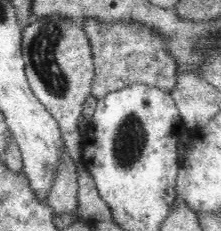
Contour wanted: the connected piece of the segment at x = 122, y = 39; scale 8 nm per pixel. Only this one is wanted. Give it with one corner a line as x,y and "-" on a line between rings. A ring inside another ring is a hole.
89,18
82,22
82,28
89,38
92,49
95,75
91,90
95,98
101,99
109,93
141,83
159,87
169,93
177,85
177,58
165,50
163,36
147,24
127,20
107,23

